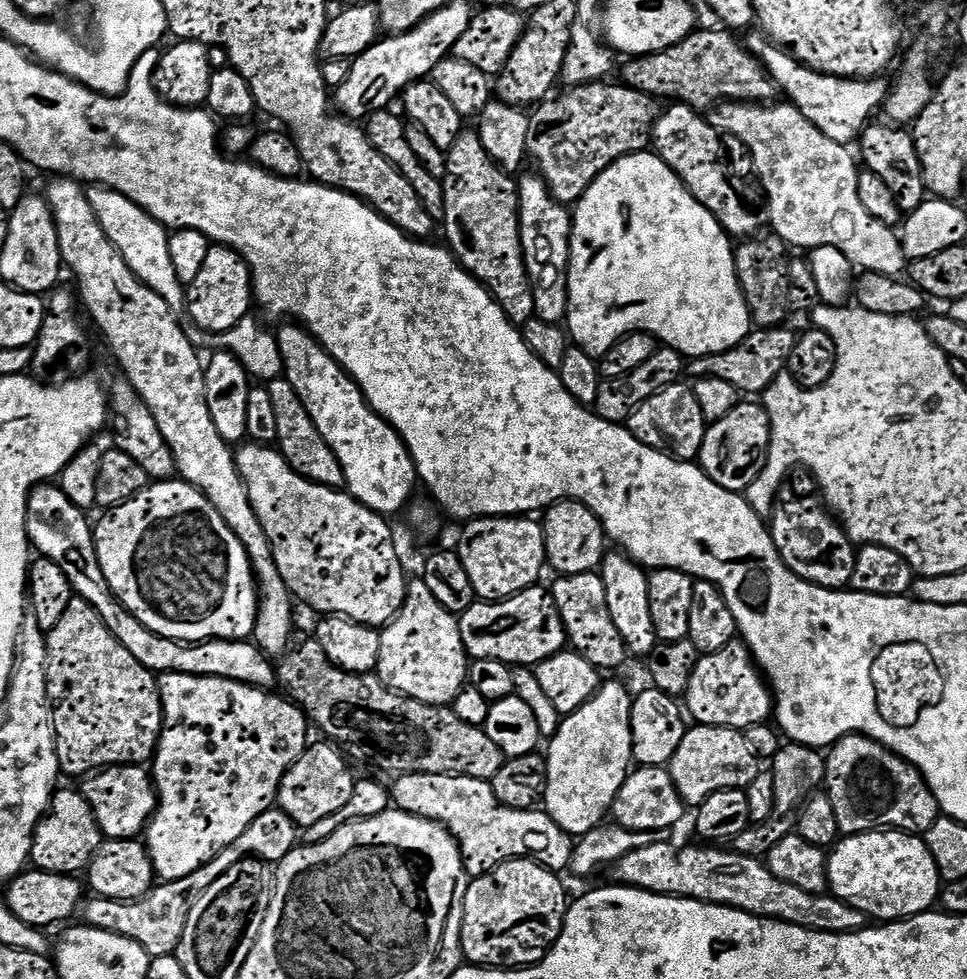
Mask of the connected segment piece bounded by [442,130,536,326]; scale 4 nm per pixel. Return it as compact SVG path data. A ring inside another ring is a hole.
M461 131L452 148L447 149L446 159L448 169L444 175L444 197L446 210L442 227L448 235L447 247L453 256L460 261L461 266L480 281L492 297L502 306L508 319L517 326L522 326L536 315L532 283L524 265L524 251L520 241L520 194L518 184L509 173L502 171L486 154L486 146L482 146L479 131Z

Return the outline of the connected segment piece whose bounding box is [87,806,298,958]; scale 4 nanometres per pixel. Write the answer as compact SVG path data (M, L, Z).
M279 806L266 810L266 814L258 814L254 822L236 842L230 842L226 850L222 850L206 866L194 870L194 874L186 874L186 878L177 880L165 880L157 883L151 892L145 894L140 900L106 900L93 899L93 904L88 908L87 923L93 928L101 928L107 932L117 932L119 936L130 938L138 942L148 955L170 956L175 954L182 942L182 930L190 918L190 910L194 910L194 902L230 870L239 860L247 860L252 857L265 862L279 862L290 854L298 844L298 829L294 821L287 816Z

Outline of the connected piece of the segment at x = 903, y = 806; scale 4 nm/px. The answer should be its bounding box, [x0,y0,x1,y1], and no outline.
[824,734,942,836]

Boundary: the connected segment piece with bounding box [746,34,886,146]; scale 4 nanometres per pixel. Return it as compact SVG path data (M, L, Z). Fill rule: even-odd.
M767 35L752 36L746 40L746 47L764 69L776 81L776 87L784 92L787 99L800 111L826 138L845 146L853 143L854 134L864 131L866 125L873 119L876 110L883 105L886 97L886 84L880 78L871 80L848 80L845 76L838 76L830 72L822 72L809 68L802 61L796 59L791 52L775 45Z

